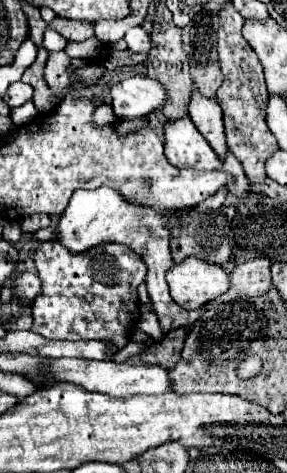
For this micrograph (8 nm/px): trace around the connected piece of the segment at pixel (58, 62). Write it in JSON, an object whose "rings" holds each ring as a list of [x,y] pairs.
{"rings":[[[51,52],[45,64],[45,80],[49,84],[51,90],[65,90],[69,86],[69,74],[67,74],[67,66],[69,66],[69,58],[65,52]]]}

